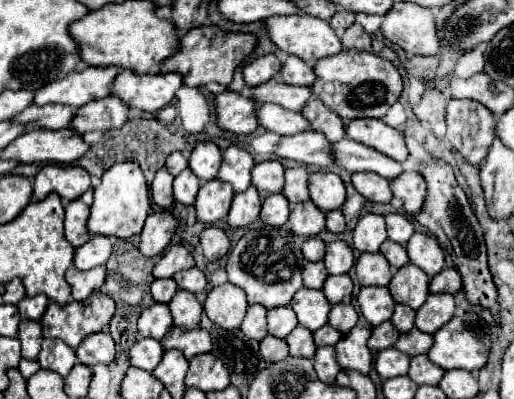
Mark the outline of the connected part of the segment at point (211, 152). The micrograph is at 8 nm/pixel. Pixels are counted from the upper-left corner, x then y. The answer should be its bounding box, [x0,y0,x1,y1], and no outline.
[190,142,222,180]

